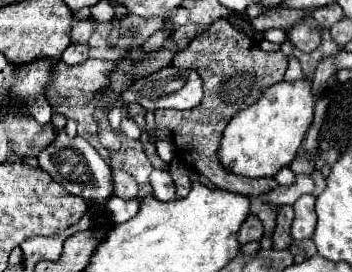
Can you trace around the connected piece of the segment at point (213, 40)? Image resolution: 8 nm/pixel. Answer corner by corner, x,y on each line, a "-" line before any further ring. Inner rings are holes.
217,20
209,32
201,34
191,42
181,54
173,58
177,68
193,68
203,78
203,102
191,110
155,110
155,120
161,126
173,130
173,145
177,156
199,174
207,176
215,186
241,194
265,194
277,188
275,178
245,178
229,172
219,156
217,149
221,144
221,134
229,120
239,112
257,102
265,88
283,80
287,70
287,56
279,52
263,52
253,40
249,40
241,30
237,30
227,20

